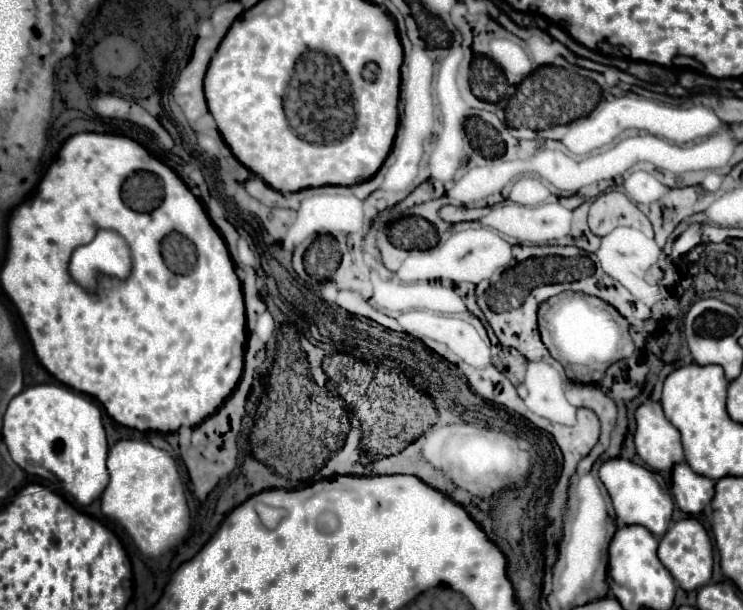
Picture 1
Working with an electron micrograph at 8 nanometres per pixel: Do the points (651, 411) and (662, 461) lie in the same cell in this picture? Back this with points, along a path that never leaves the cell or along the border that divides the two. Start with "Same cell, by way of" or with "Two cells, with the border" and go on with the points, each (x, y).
Same cell, by way of (657, 454)

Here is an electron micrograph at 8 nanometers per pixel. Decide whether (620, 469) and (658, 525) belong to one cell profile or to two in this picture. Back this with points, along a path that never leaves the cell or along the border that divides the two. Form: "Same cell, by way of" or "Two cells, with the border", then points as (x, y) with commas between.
Same cell, by way of (649, 506), (660, 520)

